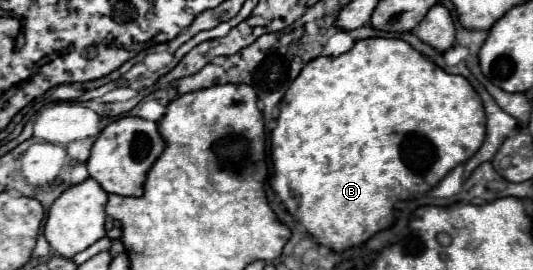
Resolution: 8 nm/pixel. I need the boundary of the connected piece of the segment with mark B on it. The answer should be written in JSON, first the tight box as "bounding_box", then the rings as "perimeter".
{"bounding_box":[271,39,485,253],"perimeter":[[[363,39],[355,41],[353,49],[349,53],[343,53],[339,57],[317,57],[315,61],[309,61],[299,77],[289,87],[281,111],[277,117],[277,127],[271,131],[271,159],[273,159],[273,177],[271,187],[283,201],[289,215],[293,215],[307,231],[307,235],[317,243],[323,245],[335,253],[343,253],[349,247],[363,245],[367,239],[371,239],[375,233],[389,229],[395,221],[393,207],[397,201],[409,199],[415,193],[427,193],[433,185],[437,185],[453,167],[469,161],[485,137],[485,117],[483,117],[483,103],[475,89],[469,85],[469,81],[461,75],[449,75],[435,63],[427,61],[421,53],[417,53],[409,43],[401,39]]]}

